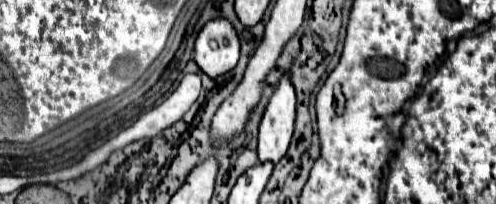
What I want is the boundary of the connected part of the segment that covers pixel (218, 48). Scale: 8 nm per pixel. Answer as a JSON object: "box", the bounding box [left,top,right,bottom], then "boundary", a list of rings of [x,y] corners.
{"box":[194,19,240,77],"boundary":[[[210,19],[196,37],[194,61],[210,75],[218,77],[236,67],[240,57],[240,37],[234,25],[224,19]]]}

